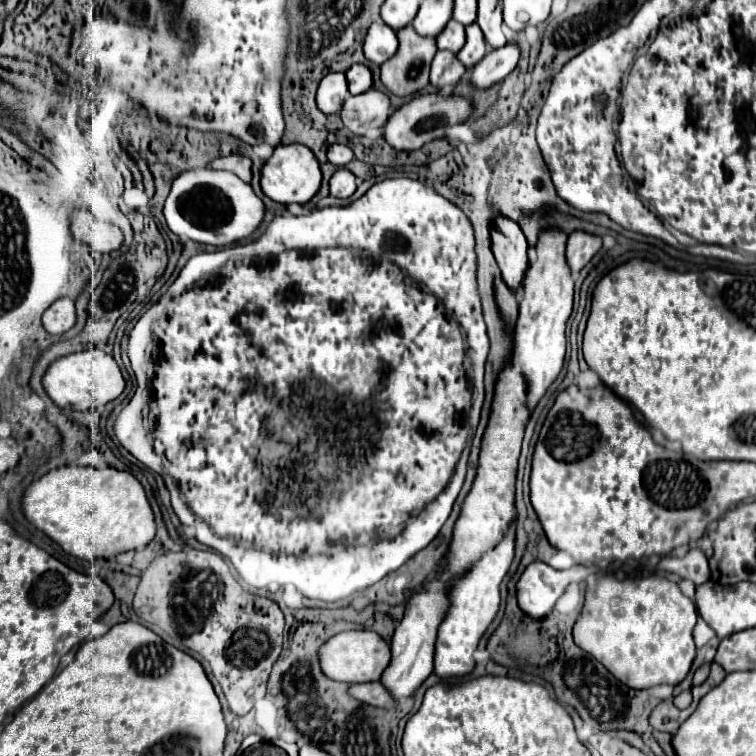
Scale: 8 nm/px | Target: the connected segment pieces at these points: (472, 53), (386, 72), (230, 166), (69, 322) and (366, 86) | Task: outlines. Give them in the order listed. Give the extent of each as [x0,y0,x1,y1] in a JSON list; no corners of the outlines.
[[457,23,487,67],[381,25,437,95],[211,155,251,183],[43,299,75,335],[345,63,373,95]]

